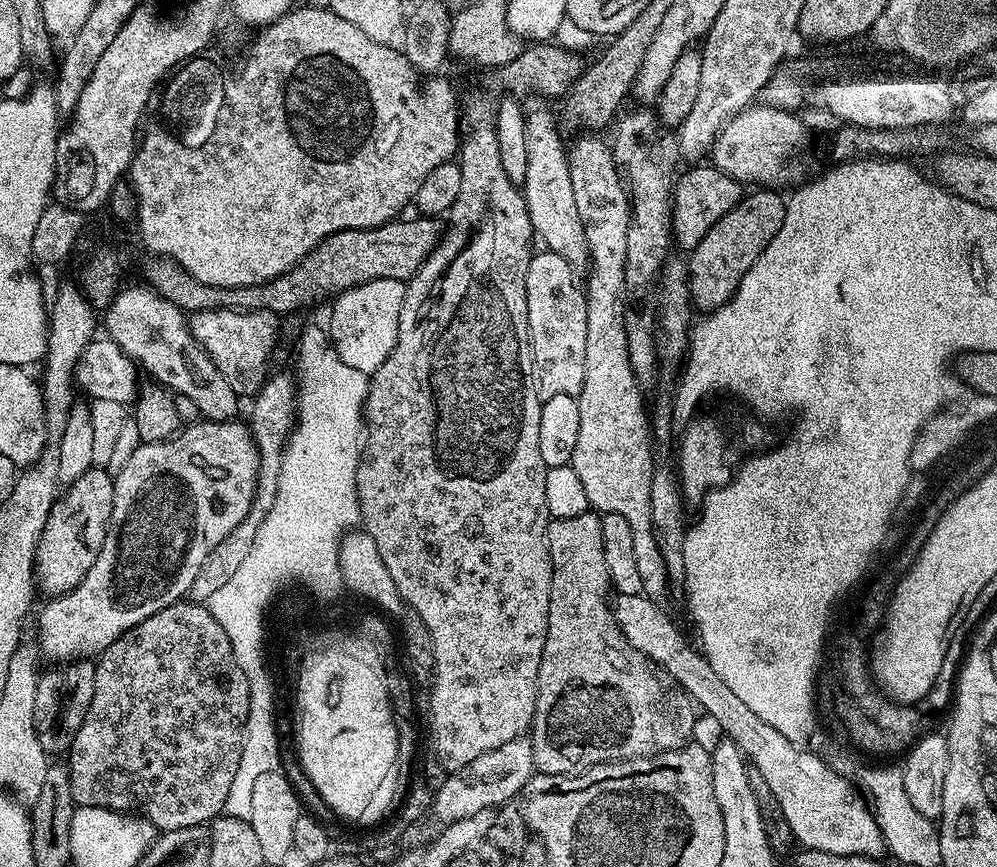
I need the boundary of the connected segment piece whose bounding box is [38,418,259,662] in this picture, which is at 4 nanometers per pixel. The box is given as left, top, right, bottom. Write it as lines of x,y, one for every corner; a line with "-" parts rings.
201,418
196,423
187,425
183,431
173,436
171,440
155,440
149,444
137,443
137,448
125,458
124,465
117,472
114,472
112,481
114,502
110,510
106,542
102,542
102,550
98,550
98,558
94,558
94,566
90,566
90,570
86,570
86,578
82,578
82,582
78,582
78,586
74,586
74,590
63,592
60,596
51,597
47,601
49,604
40,612
38,647
41,657
45,661
67,662
99,657
100,653
105,652
123,632
131,628
137,628
142,621
150,618
150,614
158,614
158,610
185,599
185,596
191,591
192,583
198,576
203,563
210,556
210,552
242,522
247,512
251,510
251,502
255,496
256,479
259,476
259,450
249,425
244,422
240,423
239,419
205,420

